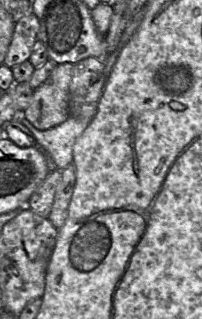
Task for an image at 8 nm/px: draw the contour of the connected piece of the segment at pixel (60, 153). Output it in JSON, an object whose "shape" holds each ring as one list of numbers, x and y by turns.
{"shape":[[69,117,56,127,39,131,25,118,18,118,33,134,36,145,45,153,50,165,58,170,72,165,74,144,91,122]]}

